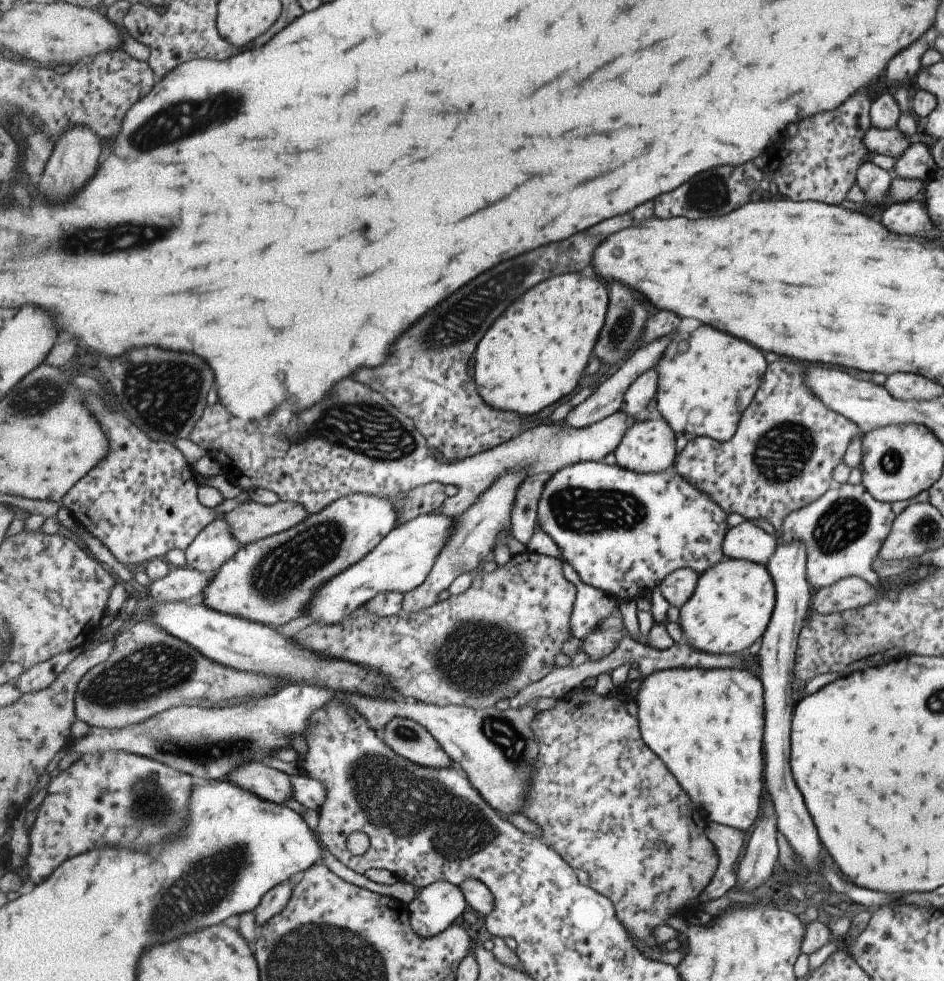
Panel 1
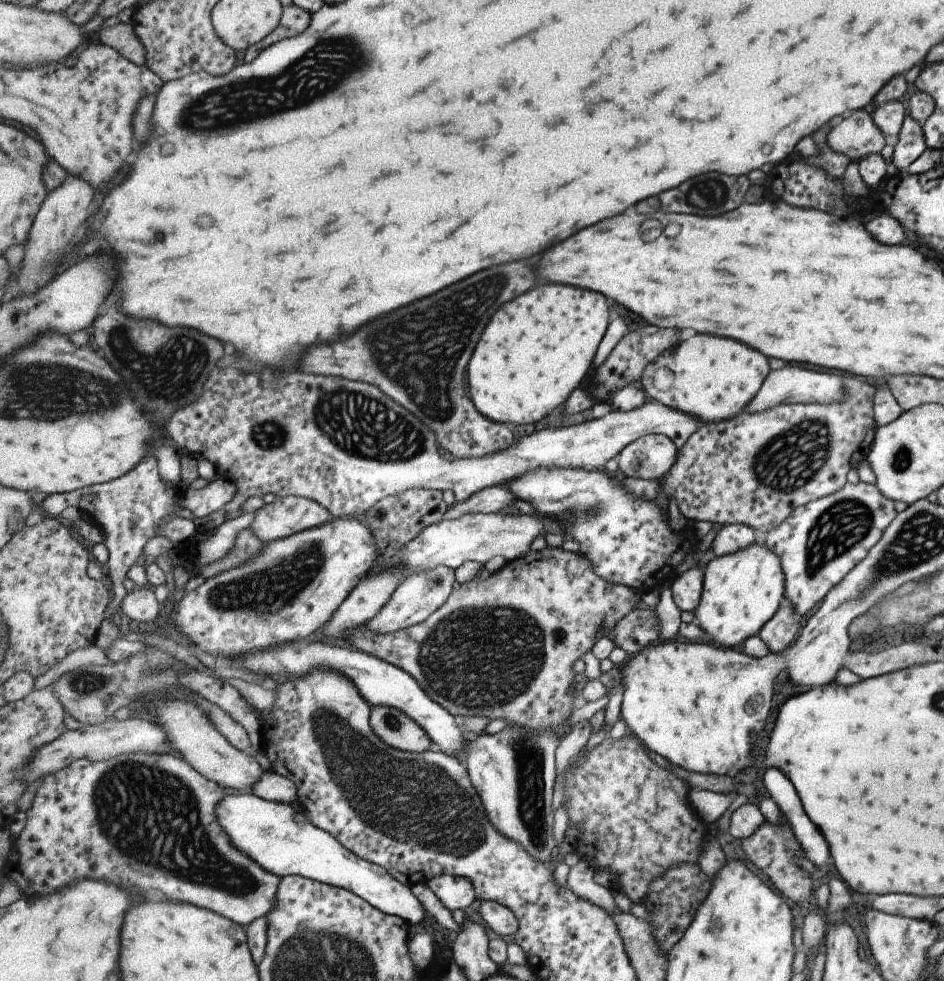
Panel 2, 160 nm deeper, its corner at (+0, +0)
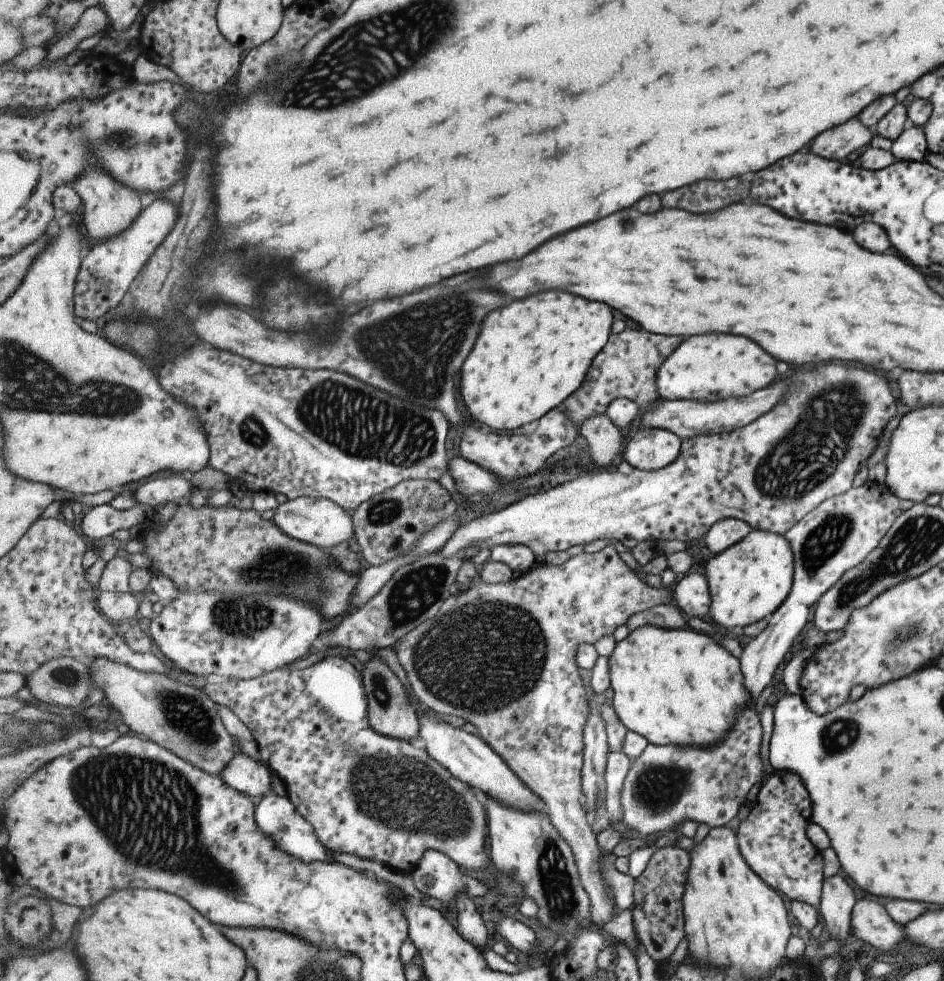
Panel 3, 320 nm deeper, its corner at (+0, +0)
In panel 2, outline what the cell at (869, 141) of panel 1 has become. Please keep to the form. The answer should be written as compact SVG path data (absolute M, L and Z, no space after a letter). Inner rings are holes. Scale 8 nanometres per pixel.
M868 108L851 112L825 136L827 148L858 161L869 154L879 154L885 146L884 134L875 126Z

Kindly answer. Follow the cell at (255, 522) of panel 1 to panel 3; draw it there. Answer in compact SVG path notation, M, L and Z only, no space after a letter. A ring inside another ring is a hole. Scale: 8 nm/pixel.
M313 497L289 499L278 506L273 520L289 536L324 549L335 548L356 536L354 517L346 512L340 504L323 497L319 499Z

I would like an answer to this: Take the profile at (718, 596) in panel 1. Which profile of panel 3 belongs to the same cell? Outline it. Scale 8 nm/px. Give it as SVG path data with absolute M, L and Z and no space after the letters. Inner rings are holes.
M753 529L744 540L731 546L722 554L715 555L704 568L712 596L711 613L708 621L727 633L736 626L744 629L749 624L770 617L773 610L788 599L791 591L791 562L795 561L791 556L789 544L782 535Z

